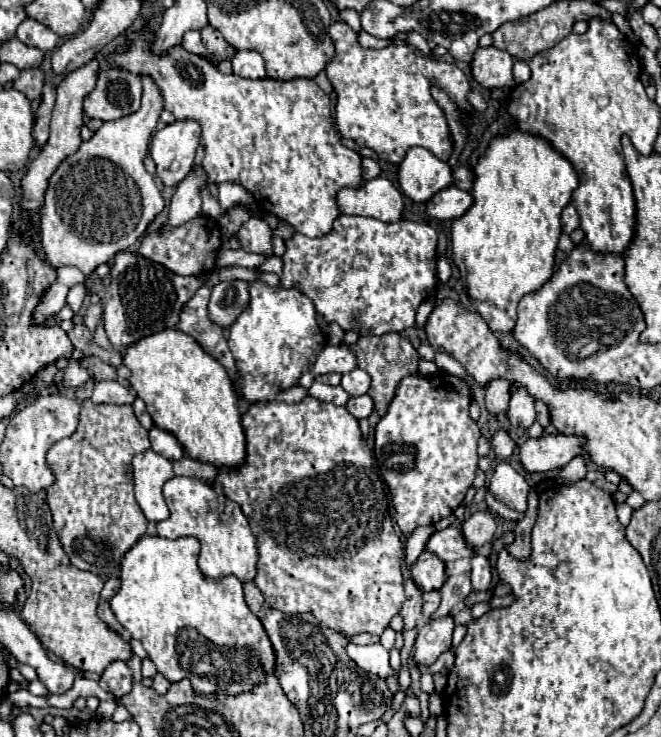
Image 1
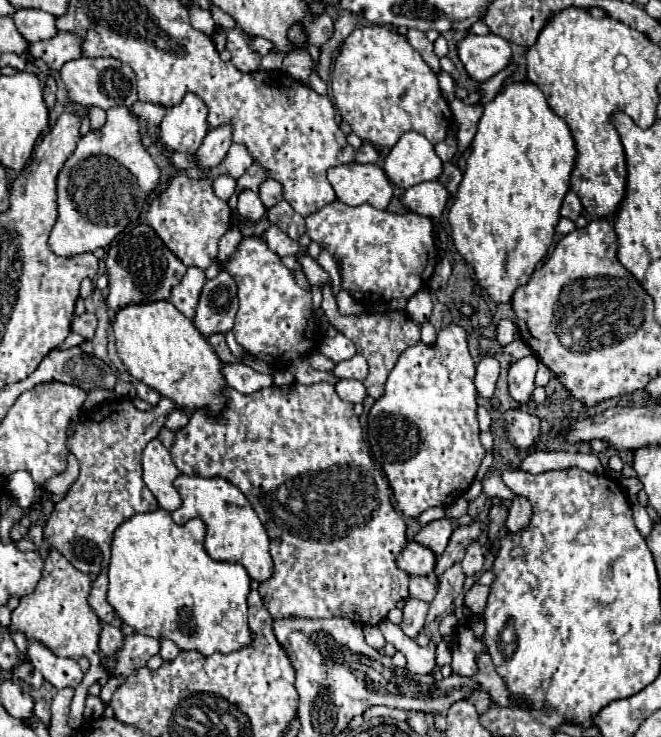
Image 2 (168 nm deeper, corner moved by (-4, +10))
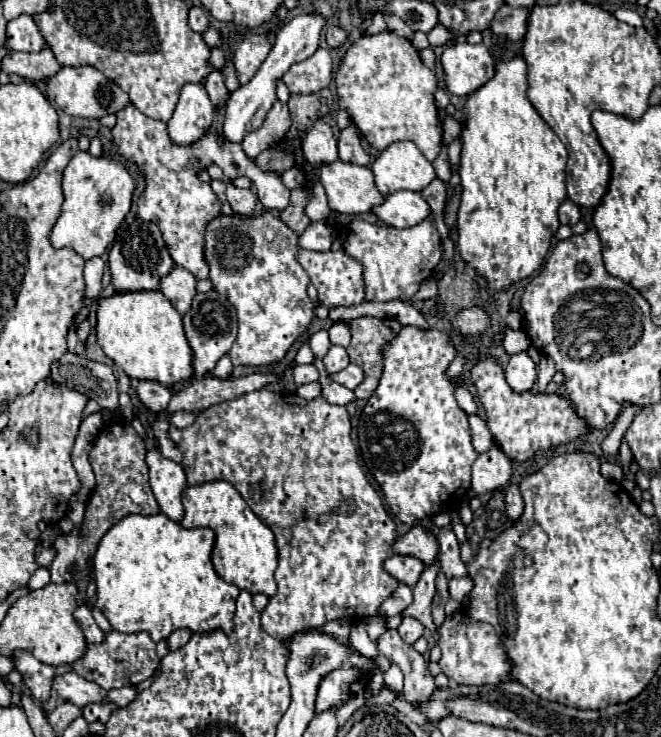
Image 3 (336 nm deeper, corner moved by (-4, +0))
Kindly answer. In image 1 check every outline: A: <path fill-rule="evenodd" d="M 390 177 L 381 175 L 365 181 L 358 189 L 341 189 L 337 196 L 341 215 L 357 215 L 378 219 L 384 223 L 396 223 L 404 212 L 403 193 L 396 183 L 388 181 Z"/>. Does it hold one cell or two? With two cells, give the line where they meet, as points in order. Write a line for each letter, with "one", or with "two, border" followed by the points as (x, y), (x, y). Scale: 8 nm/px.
A: one

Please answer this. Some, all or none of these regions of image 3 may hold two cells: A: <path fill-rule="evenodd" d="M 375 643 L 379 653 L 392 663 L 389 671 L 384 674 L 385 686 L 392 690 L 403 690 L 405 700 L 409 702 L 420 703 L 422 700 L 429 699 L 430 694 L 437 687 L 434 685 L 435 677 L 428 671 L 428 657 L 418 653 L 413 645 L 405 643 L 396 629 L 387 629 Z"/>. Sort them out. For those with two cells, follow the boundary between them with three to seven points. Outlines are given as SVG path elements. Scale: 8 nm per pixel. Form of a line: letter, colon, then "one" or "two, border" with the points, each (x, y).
A: two, border (392, 664), (394, 663), (402, 673), (403, 689)

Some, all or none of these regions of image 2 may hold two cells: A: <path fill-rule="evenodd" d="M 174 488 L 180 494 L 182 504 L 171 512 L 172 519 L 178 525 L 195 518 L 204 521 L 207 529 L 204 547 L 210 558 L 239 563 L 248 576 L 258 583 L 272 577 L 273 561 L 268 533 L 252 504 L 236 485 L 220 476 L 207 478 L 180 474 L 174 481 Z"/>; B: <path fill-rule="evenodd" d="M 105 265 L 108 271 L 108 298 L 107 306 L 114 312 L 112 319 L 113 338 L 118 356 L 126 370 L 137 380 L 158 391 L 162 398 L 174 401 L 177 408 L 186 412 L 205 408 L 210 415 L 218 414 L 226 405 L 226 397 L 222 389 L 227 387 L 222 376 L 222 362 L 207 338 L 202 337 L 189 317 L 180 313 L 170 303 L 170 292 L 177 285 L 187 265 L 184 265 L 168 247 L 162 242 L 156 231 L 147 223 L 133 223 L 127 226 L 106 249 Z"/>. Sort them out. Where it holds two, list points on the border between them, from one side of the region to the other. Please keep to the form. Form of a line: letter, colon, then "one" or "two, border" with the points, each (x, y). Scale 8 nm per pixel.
A: one
B: two, border (168, 300), (160, 299), (152, 300), (148, 303), (130, 303), (121, 306), (114, 312)

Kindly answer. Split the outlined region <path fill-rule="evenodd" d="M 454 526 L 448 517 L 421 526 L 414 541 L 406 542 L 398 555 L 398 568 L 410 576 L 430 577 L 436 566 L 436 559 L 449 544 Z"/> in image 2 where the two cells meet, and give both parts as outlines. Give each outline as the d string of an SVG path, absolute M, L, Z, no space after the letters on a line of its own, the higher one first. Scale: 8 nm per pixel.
M448 517L431 521L428 525L421 526L422 528L416 533L414 541L424 545L424 547L428 547L438 558L446 549L447 544L449 544L454 526L454 523Z
M408 541L397 558L398 568L406 571L410 576L431 576L436 566L436 555L433 551L416 543Z

